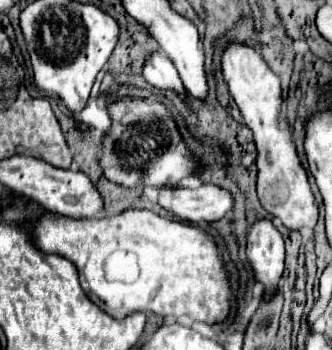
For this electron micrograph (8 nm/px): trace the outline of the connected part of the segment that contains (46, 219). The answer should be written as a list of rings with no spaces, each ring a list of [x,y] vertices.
[[[125,210],[103,220],[75,220],[59,214],[47,214],[33,224],[35,244],[43,252],[59,254],[71,260],[79,270],[81,288],[85,294],[113,318],[125,318],[129,312],[153,312],[157,316],[189,316],[197,322],[215,324],[227,318],[231,284],[221,266],[217,246],[209,234],[197,226],[167,220],[151,210]]]

